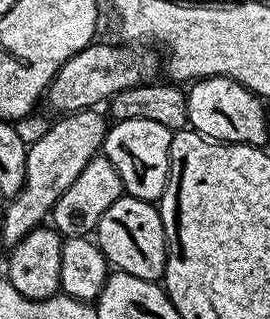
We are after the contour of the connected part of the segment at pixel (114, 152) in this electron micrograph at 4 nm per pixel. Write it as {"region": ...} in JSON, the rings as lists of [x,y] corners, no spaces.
{"region":[[[151,119],[115,121],[108,128],[101,153],[109,159],[109,163],[113,163],[113,167],[117,167],[126,196],[158,202],[171,174],[171,135],[170,129]]]}

